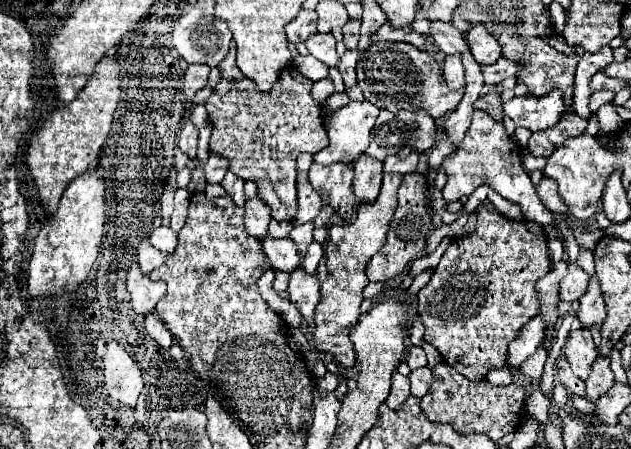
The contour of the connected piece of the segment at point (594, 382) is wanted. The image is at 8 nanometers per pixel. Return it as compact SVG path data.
M597 355L595 363L591 365L589 379L585 381L587 383L587 399L589 401L597 401L615 383L615 377L613 377L613 371L611 371L609 363L611 363L609 357Z

